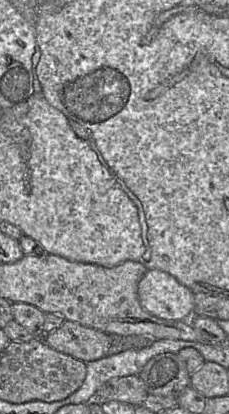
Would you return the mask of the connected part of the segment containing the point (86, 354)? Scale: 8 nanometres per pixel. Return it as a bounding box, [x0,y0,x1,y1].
[43,320,111,363]

